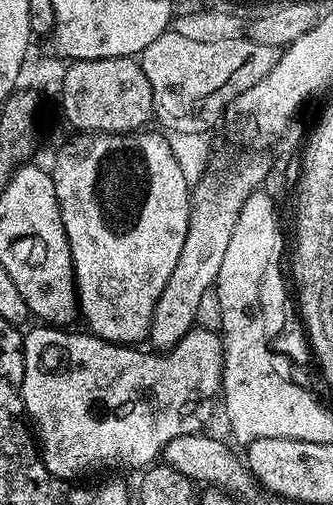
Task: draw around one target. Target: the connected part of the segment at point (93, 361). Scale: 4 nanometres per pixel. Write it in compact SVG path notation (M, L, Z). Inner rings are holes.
M45 323L37 327L22 339L22 408L36 430L40 456L55 477L73 482L97 469L142 471L165 454L166 445L176 435L203 432L202 424L209 419L210 408L222 392L224 347L215 330L193 327L170 349L145 353L142 347L114 345L86 331L70 333L74 331Z

